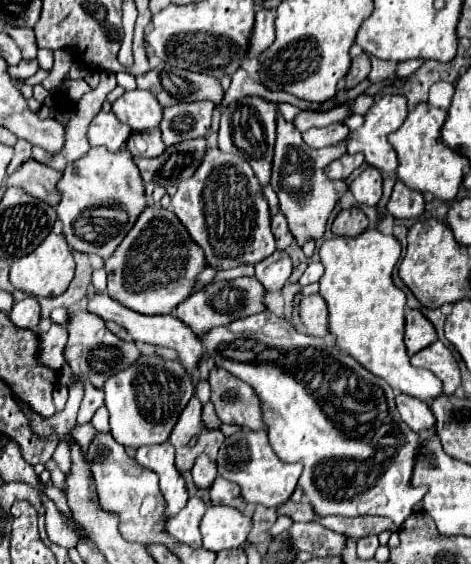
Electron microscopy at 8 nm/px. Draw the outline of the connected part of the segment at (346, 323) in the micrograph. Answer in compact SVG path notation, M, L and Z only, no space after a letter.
M368 227L356 237L332 237L324 241L320 247L320 261L324 265L320 295L328 303L330 333L336 337L342 351L382 377L392 389L432 403L436 397L444 395L440 379L428 369L412 367L404 347L406 295L392 281L400 251L400 241L394 235L380 233L376 227Z

